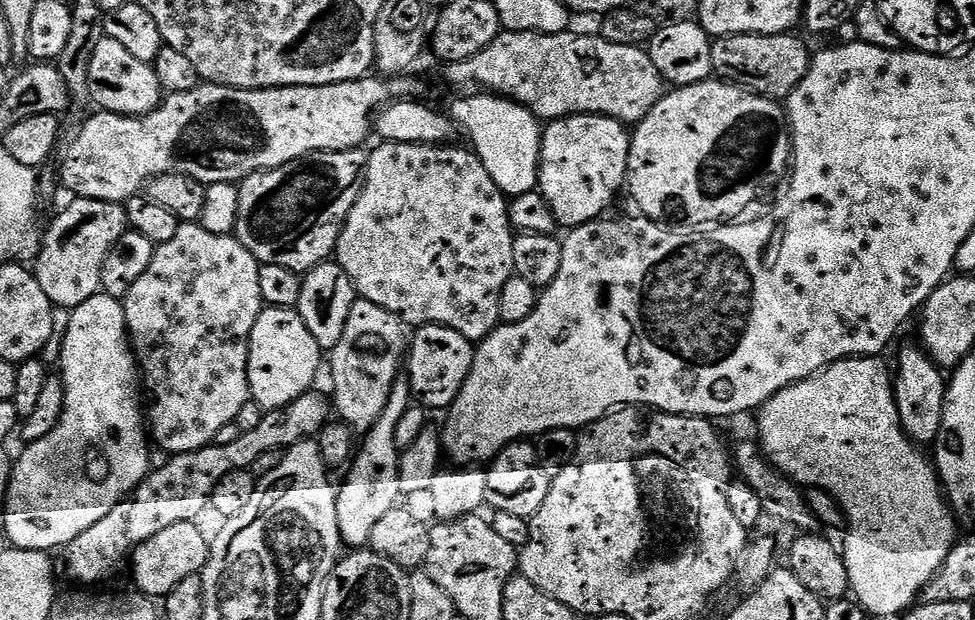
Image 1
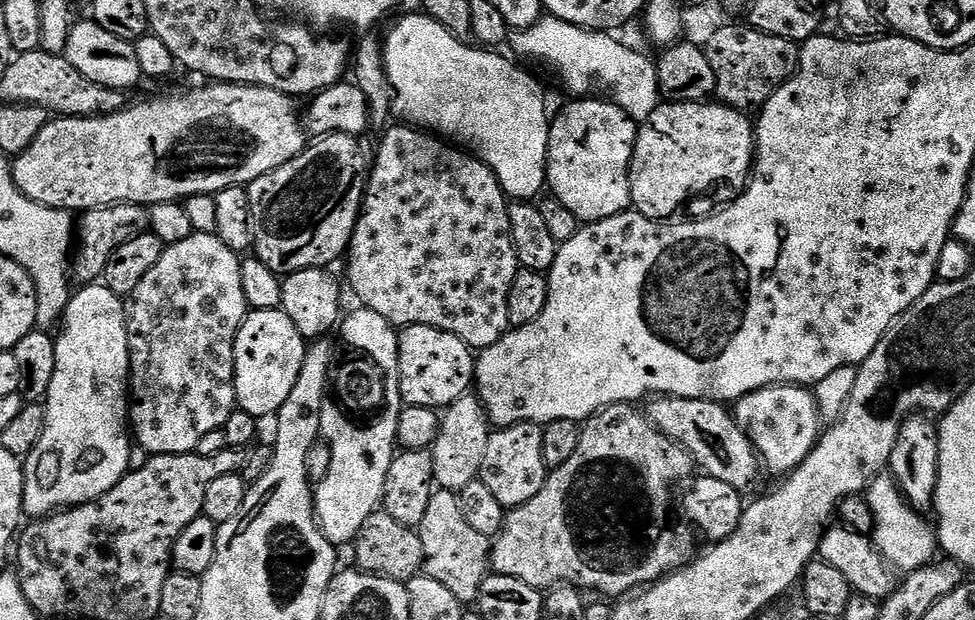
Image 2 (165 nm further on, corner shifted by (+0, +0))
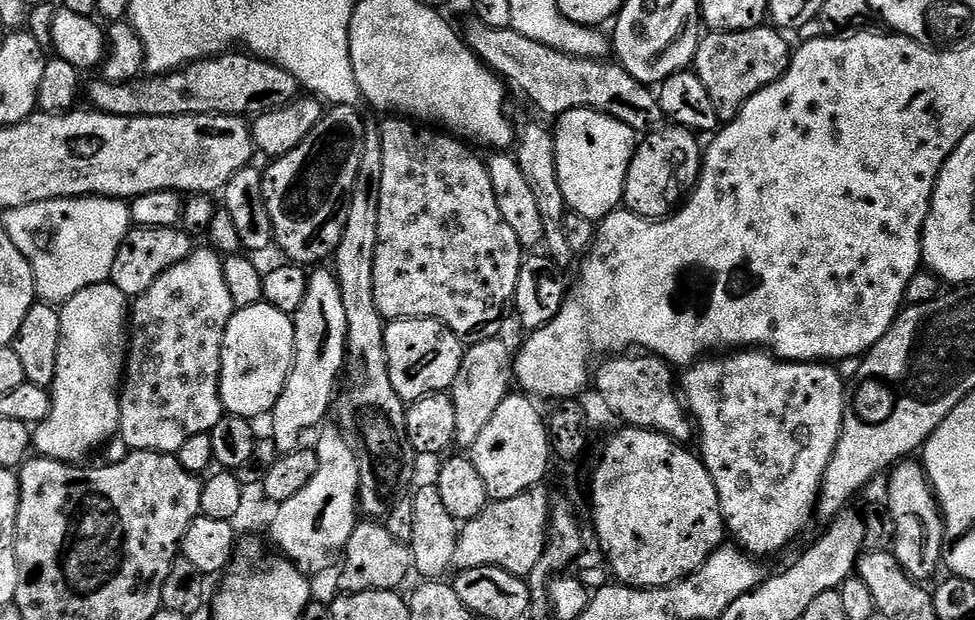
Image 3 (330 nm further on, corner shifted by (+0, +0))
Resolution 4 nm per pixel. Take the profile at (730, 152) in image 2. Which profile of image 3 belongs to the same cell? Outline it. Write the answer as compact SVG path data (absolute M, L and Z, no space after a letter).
M664 126L647 133L637 143L628 167L623 207L642 220L665 219L685 199L686 193L696 187L701 177L702 144L700 148L696 140L699 140L697 133L675 126Z

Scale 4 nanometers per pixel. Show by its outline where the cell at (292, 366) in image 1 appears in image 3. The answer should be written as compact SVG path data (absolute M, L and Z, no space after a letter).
M263 302L254 306L237 308L226 326L222 346L222 366L220 367L220 397L227 415L241 416L255 421L256 416L267 417L278 402L288 381L294 362L294 320L289 313L278 310Z

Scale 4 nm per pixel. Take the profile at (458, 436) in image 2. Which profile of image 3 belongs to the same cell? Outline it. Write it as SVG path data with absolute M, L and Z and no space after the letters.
M503 339L483 340L467 345L458 378L454 378L450 395L454 402L455 447L470 450L478 442L482 429L490 423L490 418L502 406L502 402L514 388L514 352L503 344Z

